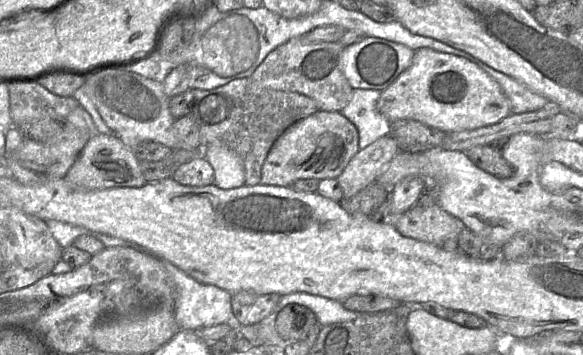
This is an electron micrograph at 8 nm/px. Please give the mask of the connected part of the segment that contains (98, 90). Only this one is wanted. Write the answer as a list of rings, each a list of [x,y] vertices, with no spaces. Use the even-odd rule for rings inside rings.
[[[109,69],[85,79],[83,86],[99,114],[112,133],[133,149],[144,141],[161,143],[170,149],[181,150],[174,133],[169,103],[162,82],[126,69]]]

